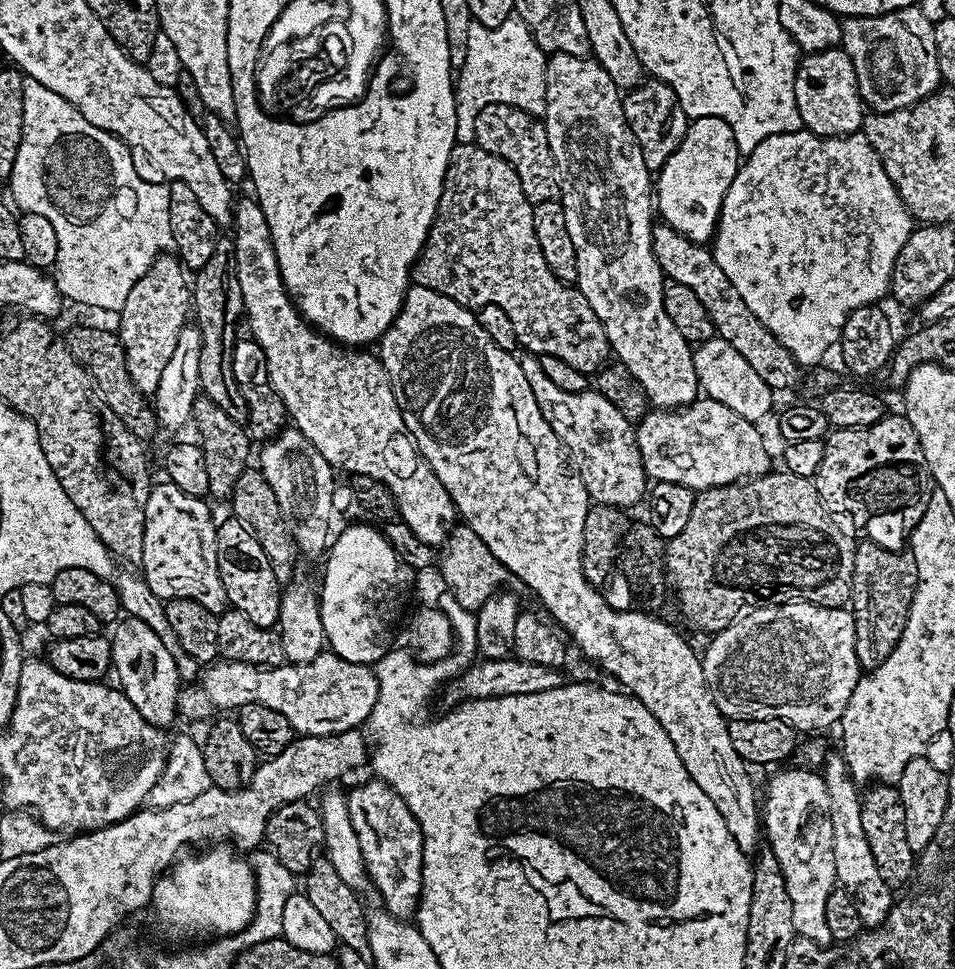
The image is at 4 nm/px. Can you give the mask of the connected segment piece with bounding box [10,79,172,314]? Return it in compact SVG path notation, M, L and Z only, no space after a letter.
M25 79L22 138L10 177L11 203L21 213L43 214L54 226L58 234L54 279L61 296L88 308L105 308L112 314L119 313L134 282L146 274L157 256L167 249L164 247L172 244L168 184L151 184L143 180L131 155L133 153L124 141L86 122L62 94L46 90L42 82Z

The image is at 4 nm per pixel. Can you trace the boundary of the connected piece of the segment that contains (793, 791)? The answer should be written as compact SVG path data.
M791 766L780 772L762 792L762 832L767 847L778 858L790 890L790 906L794 906L797 933L828 946L833 943L826 927L826 898L837 887L832 845L830 794L819 771L804 766Z

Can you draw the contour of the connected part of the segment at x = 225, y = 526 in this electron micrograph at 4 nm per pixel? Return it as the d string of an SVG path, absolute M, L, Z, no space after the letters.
M228 518L216 525L216 549L218 550L218 570L222 586L226 590L229 605L235 611L246 614L254 626L275 629L280 619L280 597L282 585L275 580L266 556L258 539L242 520Z

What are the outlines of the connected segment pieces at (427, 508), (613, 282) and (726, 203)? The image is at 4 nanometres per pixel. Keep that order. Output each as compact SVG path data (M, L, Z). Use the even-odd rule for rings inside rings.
M248 198L248 200L237 199L235 201L232 209L230 231L232 231L230 233L232 249L236 251L236 277L238 278L238 286L242 286L242 302L244 303L246 324L248 320L249 326L252 327L252 332L250 332L251 339L256 341L257 346L264 355L264 370L268 373L268 383L272 385L273 390L278 394L278 398L282 398L285 413L290 417L291 423L299 432L306 434L306 438L310 438L310 442L316 447L318 454L322 454L322 458L326 458L326 462L332 465L333 469L340 470L340 468L345 468L348 474L370 474L370 478L378 478L378 482L382 482L392 491L392 496L396 500L396 510L402 523L410 526L410 530L414 530L414 534L418 534L418 538L422 538L422 542L433 546L443 545L450 529L457 523L458 513L456 507L450 498L450 494L446 494L446 486L442 486L442 482L438 482L438 474L434 474L434 470L430 470L430 466L421 456L420 451L416 449L414 438L408 432L406 422L402 418L402 410L394 398L392 379L388 376L387 370L384 369L384 364L380 361L379 355L372 353L371 356L368 350L357 350L352 346L341 346L339 343L333 342L300 315L300 309L296 307L292 297L288 295L288 289L284 286L279 260L276 257L274 242L270 234L270 226L266 222L266 214L262 214L262 206L255 198Z
M553 52L547 57L544 69L546 110L542 119L556 163L560 182L558 199L566 214L566 230L570 230L570 242L574 242L578 258L575 287L580 289L586 302L590 302L590 310L598 314L615 359L626 365L642 390L646 390L649 405L653 409L687 408L695 403L701 391L698 374L694 370L694 348L686 338L682 338L682 334L678 334L674 322L670 322L670 314L666 314L666 277L652 249L654 180L646 162L642 162L642 150L626 122L621 89L591 55Z
M807 130L783 132L766 138L758 146L754 146L752 152L743 157L741 166L736 171L734 182L730 182L730 190L726 190L726 198L722 202L722 210L716 223L716 235L711 241L710 251L712 257L718 262L718 266L722 266L726 278L730 278L730 282L734 282L738 294L742 294L742 302L746 302L746 306L750 306L750 310L754 310L754 314L760 319L762 326L766 326L766 330L770 330L770 334L774 334L774 338L778 338L778 342L782 342L782 346L786 346L786 350L790 350L796 363L801 366L807 366L807 364L816 366L823 361L820 359L831 348L833 351L849 314L858 310L858 306L875 304L883 301L883 296L889 295L894 262L898 258L902 246L906 246L906 238L912 232L913 227L912 215L906 210L906 206L902 202L898 190L890 182L890 178L886 178L886 170L878 158L874 146L870 146L870 142L863 134L815 136L813 132Z

